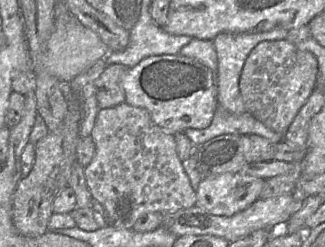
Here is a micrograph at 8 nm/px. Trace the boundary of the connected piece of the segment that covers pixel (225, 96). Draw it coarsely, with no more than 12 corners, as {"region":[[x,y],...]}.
{"region":[[287,32],[220,33],[218,104],[246,112],[239,80],[247,57],[261,42]]}

